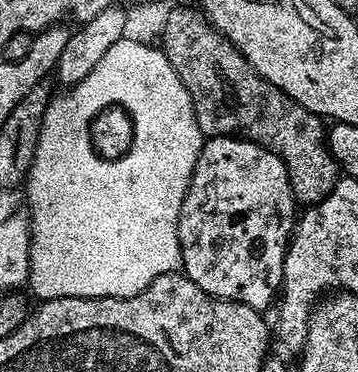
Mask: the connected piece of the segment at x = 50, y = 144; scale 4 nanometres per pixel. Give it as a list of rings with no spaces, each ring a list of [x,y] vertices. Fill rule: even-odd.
[[[125,38],[119,39],[114,45],[110,45],[110,49],[106,49],[102,61],[98,61],[98,65],[94,65],[94,69],[90,69],[90,73],[86,73],[86,77],[82,77],[82,81],[71,84],[65,91],[68,91],[65,95],[57,94],[48,104],[42,121],[36,152],[32,158],[26,180],[29,207],[27,210],[30,212],[32,225],[32,248],[28,251],[28,260],[30,261],[28,283],[30,288],[32,287],[33,293],[37,295],[37,300],[40,301],[65,299],[66,297],[78,297],[79,299],[105,299],[106,297],[125,299],[126,297],[134,297],[138,293],[142,293],[142,289],[149,287],[158,277],[171,275],[181,270],[180,242],[178,241],[180,210],[192,180],[194,165],[198,161],[198,153],[204,147],[206,137],[200,132],[200,126],[194,113],[194,105],[190,101],[190,93],[186,93],[186,85],[182,85],[178,73],[174,73],[174,69],[168,58],[164,56],[163,50],[151,42],[139,43]],[[114,101],[124,103],[134,113],[134,119],[136,119],[136,147],[124,151],[116,165],[98,161],[92,155],[90,143],[88,143],[88,133],[86,133],[86,119],[90,119],[90,115],[94,111],[98,111],[100,107],[114,103]]]

